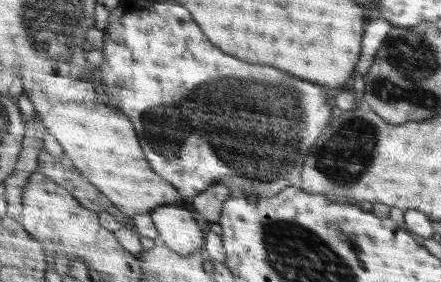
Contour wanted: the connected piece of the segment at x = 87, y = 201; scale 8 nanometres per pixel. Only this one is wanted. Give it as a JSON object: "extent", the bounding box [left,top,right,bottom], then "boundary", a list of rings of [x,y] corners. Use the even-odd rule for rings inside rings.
{"extent":[38,148,135,230],"boundary":[[[41,148],[38,155],[38,170],[57,182],[63,189],[69,190],[87,209],[95,211],[95,213],[107,211],[123,225],[123,229],[135,230],[133,217],[119,211],[118,206],[106,194],[97,189],[91,180],[87,180],[87,177],[75,168],[67,156],[55,158]]]}

